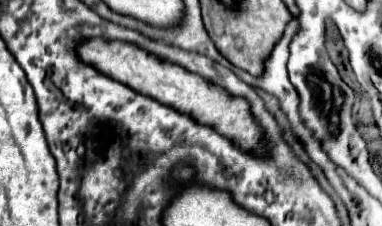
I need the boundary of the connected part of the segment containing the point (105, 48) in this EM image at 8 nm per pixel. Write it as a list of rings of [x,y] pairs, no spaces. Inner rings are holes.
[[[98,38],[92,42],[84,42],[84,46],[80,46],[80,58],[84,58],[84,62],[92,62],[92,66],[96,66],[100,72],[120,80],[122,84],[128,84],[132,90],[146,94],[184,114],[190,114],[200,124],[212,124],[212,128],[216,128],[226,138],[234,140],[240,148],[252,150],[256,154],[266,152],[262,132],[256,126],[248,110],[248,102],[244,98],[232,98],[228,92],[220,90],[218,86],[212,86],[204,78],[186,72],[176,64],[162,62],[156,56],[128,42],[104,42]]]

